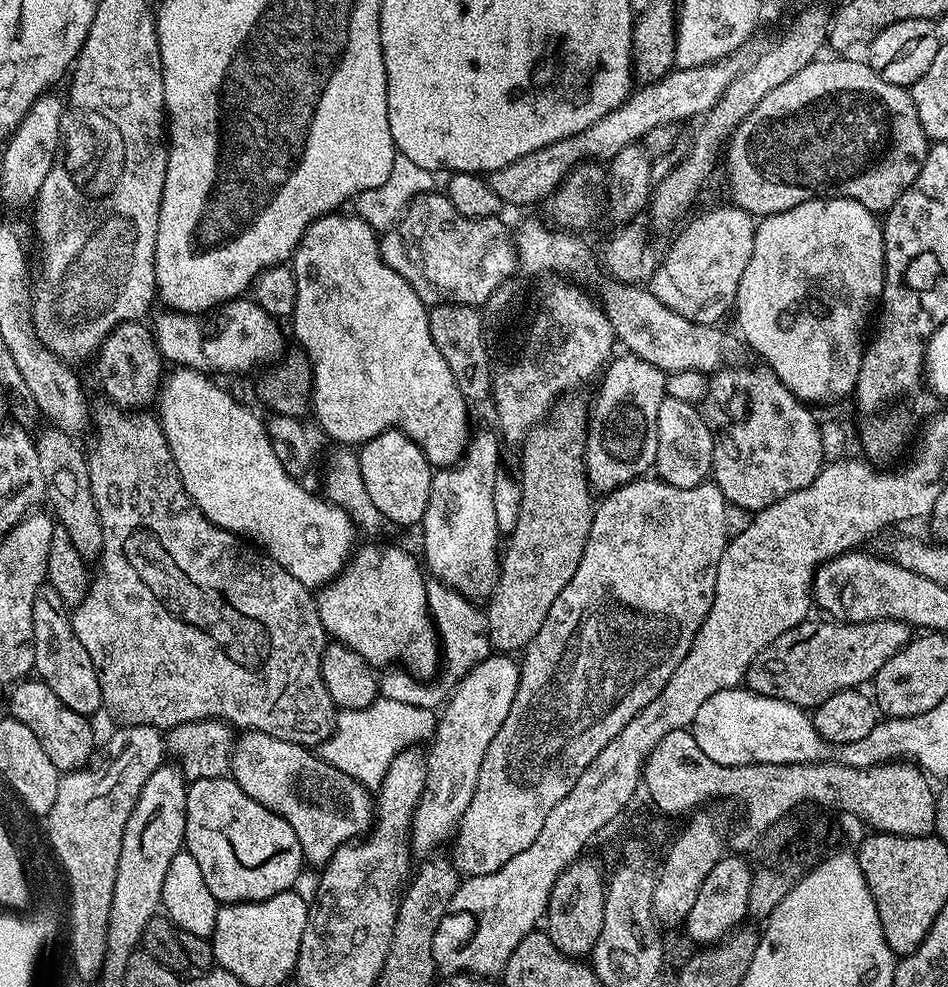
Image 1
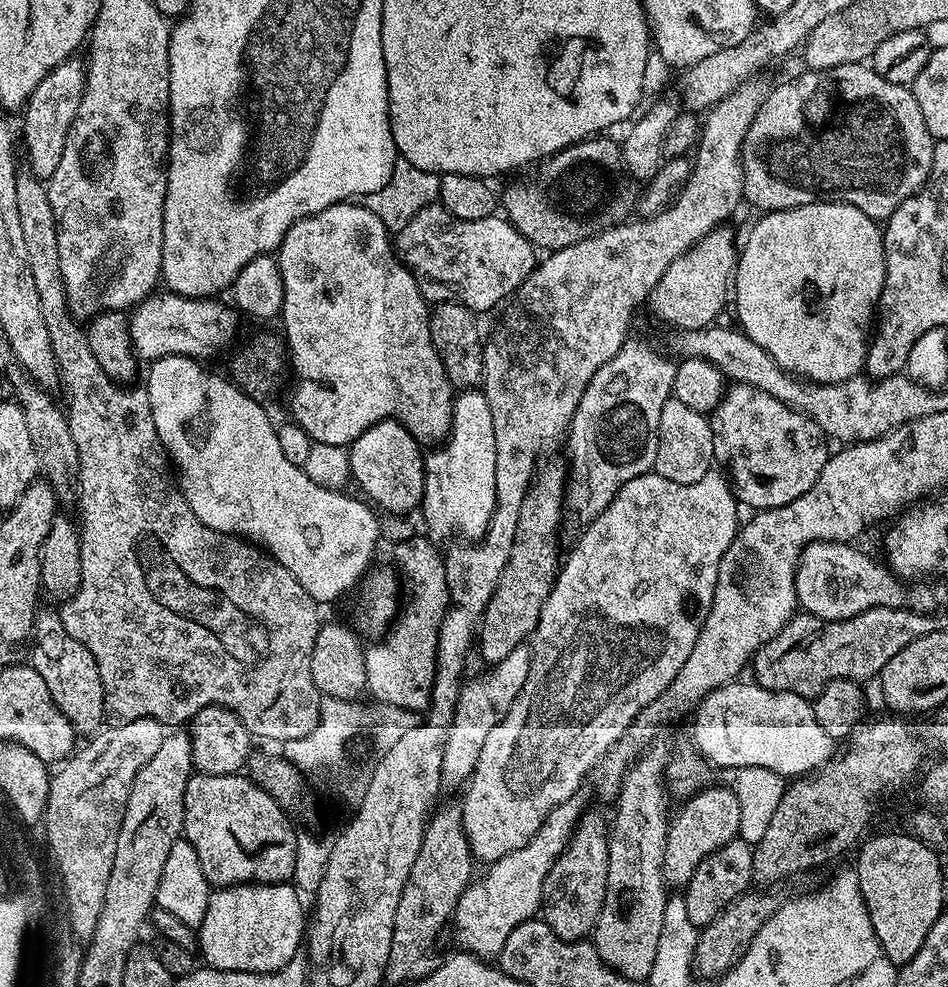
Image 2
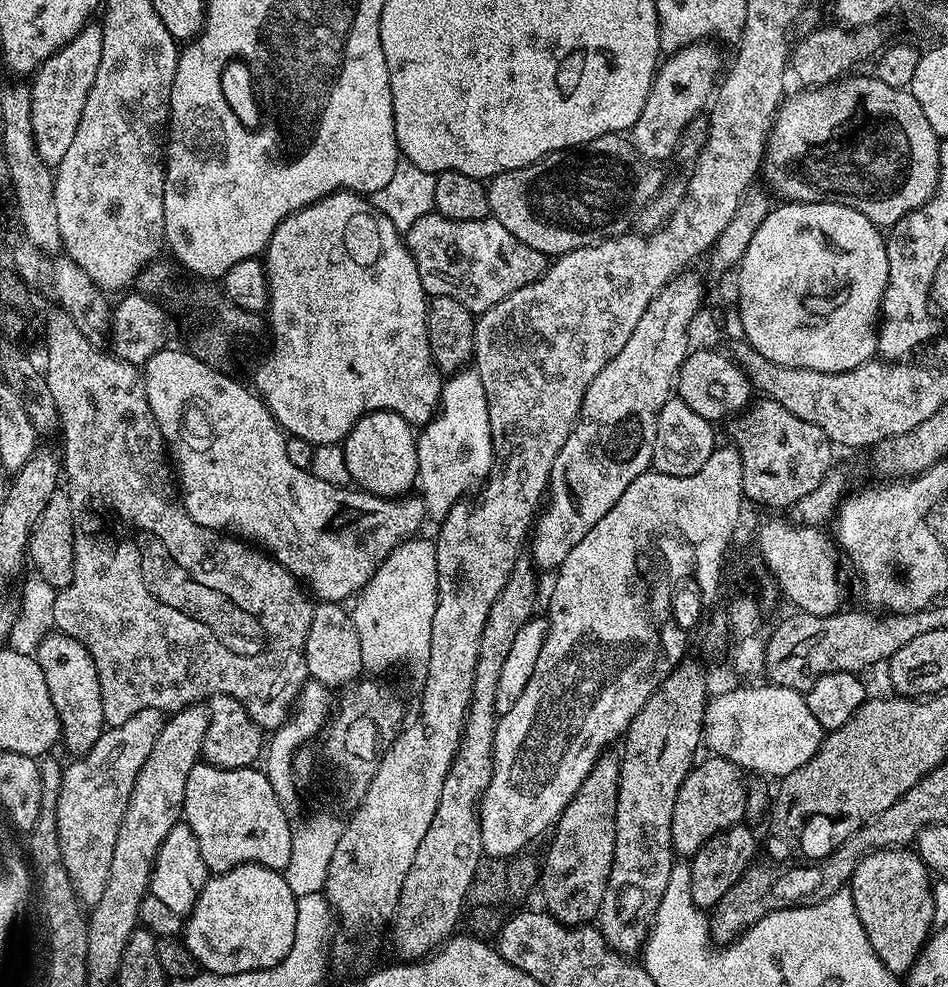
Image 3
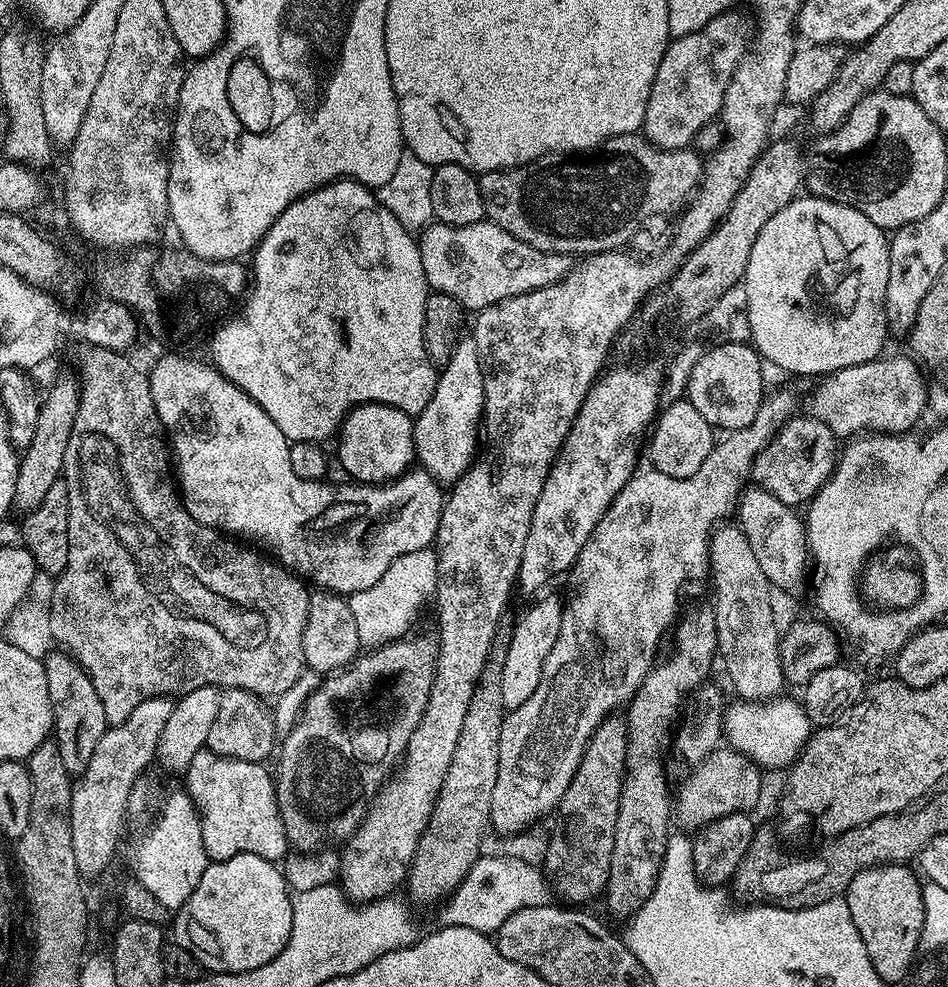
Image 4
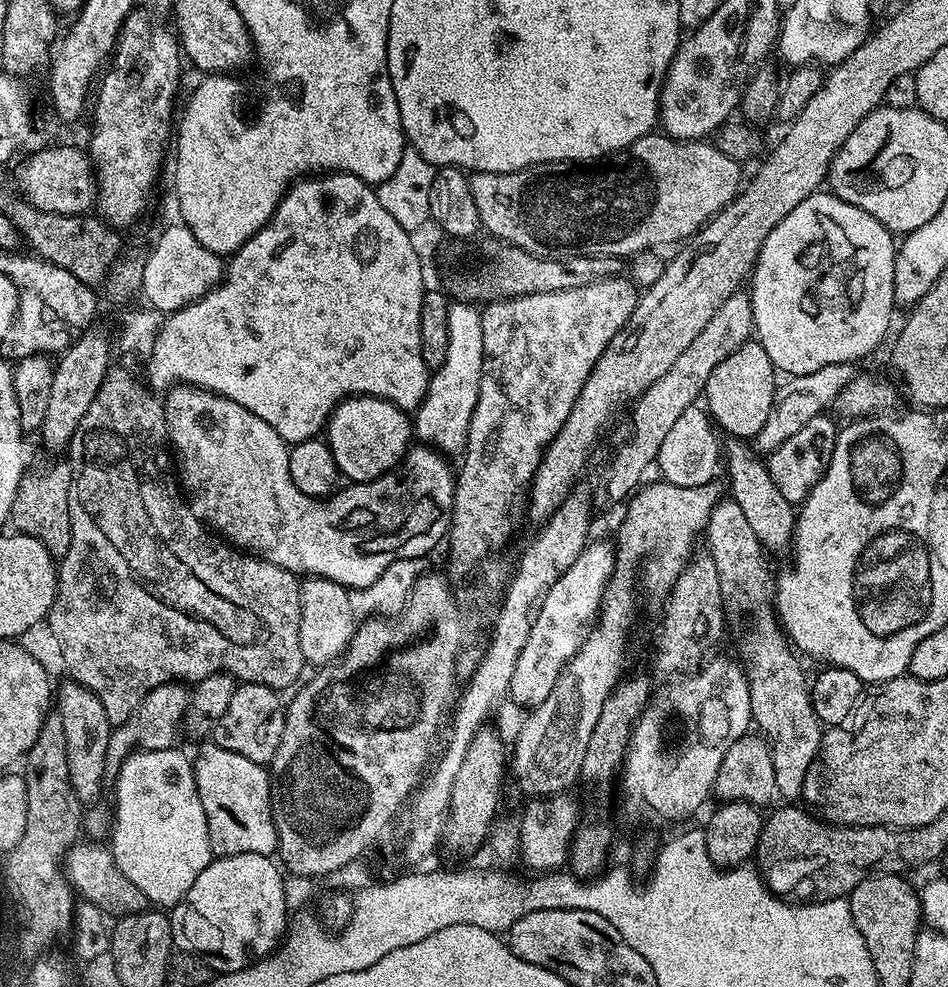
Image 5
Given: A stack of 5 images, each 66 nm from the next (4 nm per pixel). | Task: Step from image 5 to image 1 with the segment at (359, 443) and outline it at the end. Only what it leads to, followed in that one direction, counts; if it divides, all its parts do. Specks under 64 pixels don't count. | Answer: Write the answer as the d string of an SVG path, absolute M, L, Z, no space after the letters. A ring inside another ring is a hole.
M393 430L359 445L358 455L362 481L378 510L399 526L419 525L426 514L426 502L430 502L430 482L434 471L423 450L405 432Z

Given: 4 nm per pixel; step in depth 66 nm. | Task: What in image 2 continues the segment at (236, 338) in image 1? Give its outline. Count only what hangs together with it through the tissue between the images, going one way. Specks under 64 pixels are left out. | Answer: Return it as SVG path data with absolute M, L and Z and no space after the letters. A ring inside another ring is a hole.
M157 290L131 309L127 319L132 350L141 361L151 362L167 356L191 356L193 360L203 361L204 356L233 347L232 339L242 316L231 303L223 304L220 298L180 296L177 292Z

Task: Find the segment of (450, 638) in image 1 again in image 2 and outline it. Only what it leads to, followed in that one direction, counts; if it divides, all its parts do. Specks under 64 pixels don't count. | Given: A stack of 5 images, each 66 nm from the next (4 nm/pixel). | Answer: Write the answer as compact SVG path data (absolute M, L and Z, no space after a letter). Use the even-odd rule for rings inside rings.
M417 534L402 543L393 547L399 573L404 577L406 593L403 604L393 620L391 626L387 629L380 641L374 644L368 644L365 647L364 657L366 658L367 674L367 693L377 703L392 705L399 709L408 710L417 714L423 713L428 709L428 702L432 695L432 676L420 664L414 664L414 658L420 658L424 652L422 650L424 642L428 644L435 641L435 636L439 632L440 623L444 620L445 614L451 607L449 598L449 587L446 586L444 559L439 548L427 535Z

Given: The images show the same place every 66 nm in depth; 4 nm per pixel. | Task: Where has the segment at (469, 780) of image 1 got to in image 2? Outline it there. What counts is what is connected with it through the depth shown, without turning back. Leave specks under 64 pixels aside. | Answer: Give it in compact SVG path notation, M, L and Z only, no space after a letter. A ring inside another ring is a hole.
M527 643L518 646L518 650L502 658L502 662L491 665L481 676L476 676L461 687L458 706L454 710L452 725L446 734L446 746L442 750L441 785L445 789L463 789L472 778L472 772L478 766L478 754L482 754L482 742L486 742L486 734L494 730L494 726L503 713L514 706L514 698L522 694L522 686L530 674L532 650Z

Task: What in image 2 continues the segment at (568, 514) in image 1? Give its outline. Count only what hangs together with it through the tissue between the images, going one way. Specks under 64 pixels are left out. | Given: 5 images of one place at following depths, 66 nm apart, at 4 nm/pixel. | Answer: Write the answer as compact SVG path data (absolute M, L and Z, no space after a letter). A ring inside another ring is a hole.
M541 463L526 498L522 498L522 514L518 514L518 534L514 534L510 562L506 562L502 578L498 578L498 586L480 618L478 652L480 648L485 665L502 662L502 658L526 643L538 626L542 606L546 606L546 598L556 581L556 573L562 565L562 552L556 549L556 535L560 532L560 519L566 516L566 485L570 480L565 465L561 464Z

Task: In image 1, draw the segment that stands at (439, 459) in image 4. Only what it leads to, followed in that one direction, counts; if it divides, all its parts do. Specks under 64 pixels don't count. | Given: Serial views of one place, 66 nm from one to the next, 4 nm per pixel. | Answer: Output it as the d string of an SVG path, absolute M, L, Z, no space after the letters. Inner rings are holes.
M484 431L488 432L480 432L477 436L475 433L469 439L464 455L451 468L433 471L430 502L426 502L422 521L422 560L427 571L432 571L435 579L467 598L491 596L500 573L498 549L502 544L502 532L500 536L500 520L496 517L496 467L500 464L502 444L495 431Z

